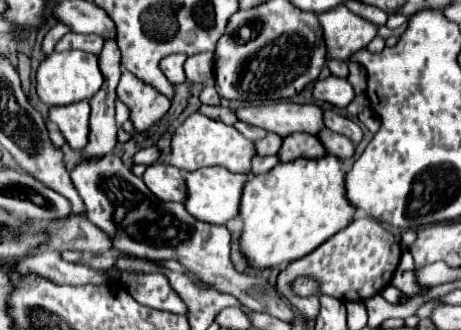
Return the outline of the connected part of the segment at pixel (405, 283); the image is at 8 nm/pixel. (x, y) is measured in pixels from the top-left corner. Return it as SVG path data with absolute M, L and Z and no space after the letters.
M397 270L395 272L395 278L391 280L391 284L393 286L397 286L401 292L405 292L407 296L415 296L417 292L421 292L425 286L423 284L419 284L419 280L417 280L417 270L407 270L407 272L403 272L403 270Z

